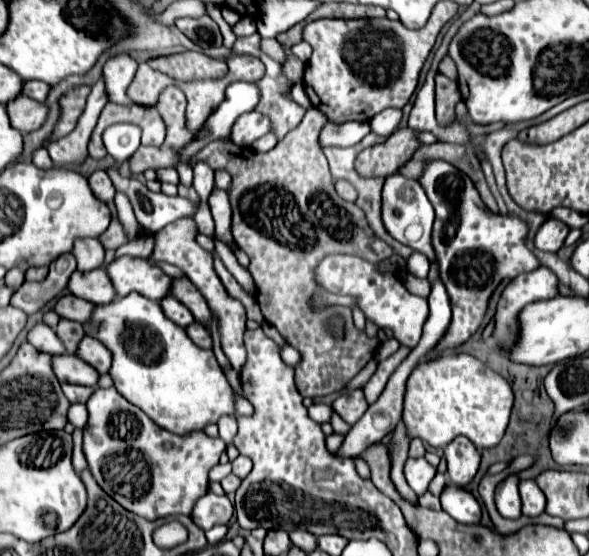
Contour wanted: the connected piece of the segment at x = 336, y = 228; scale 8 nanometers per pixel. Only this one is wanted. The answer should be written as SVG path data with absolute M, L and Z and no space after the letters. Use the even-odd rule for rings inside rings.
M310 107L294 131L290 131L272 151L266 153L254 153L250 147L238 147L230 139L226 141L214 141L214 145L208 145L208 149L202 149L198 157L194 157L196 163L206 163L212 169L224 169L232 175L232 183L228 189L230 205L232 205L232 237L236 247L240 247L248 259L250 259L250 273L258 287L258 305L262 309L264 319L278 329L278 333L302 353L302 363L296 367L296 387L302 397L324 397L330 393L338 393L346 387L346 383L364 369L364 365L374 357L380 339L368 337L364 331L356 329L352 321L352 309L340 307L340 305L328 305L314 309L312 297L322 291L322 287L314 281L314 269L326 255L336 253L348 253L348 255L360 255L368 259L368 253L372 251L372 243L376 241L376 235L366 223L366 217L362 209L358 209L354 203L348 203L340 199L334 191L334 179L328 169L328 161L318 145L318 135L322 127L328 123L328 117L318 109ZM326 313L344 313L348 315L346 321L346 337L334 339L322 325L326 325Z

